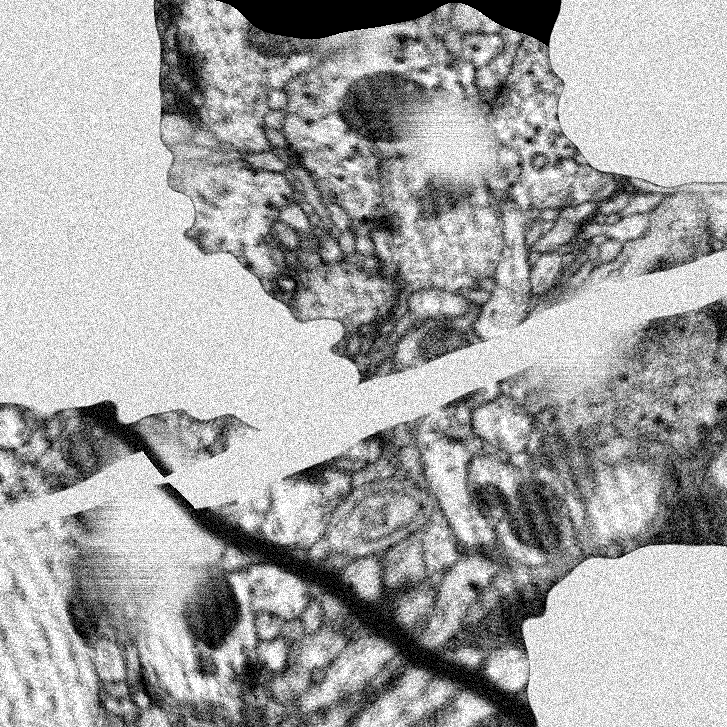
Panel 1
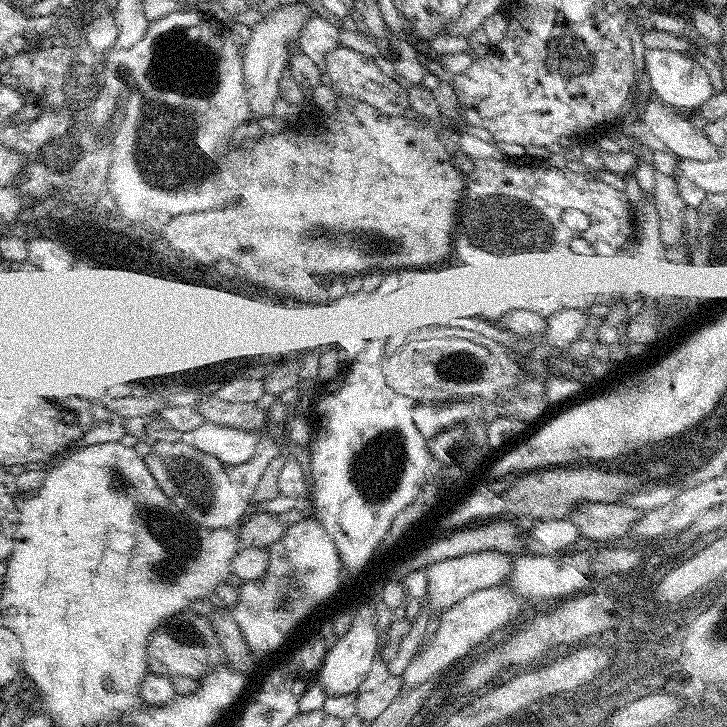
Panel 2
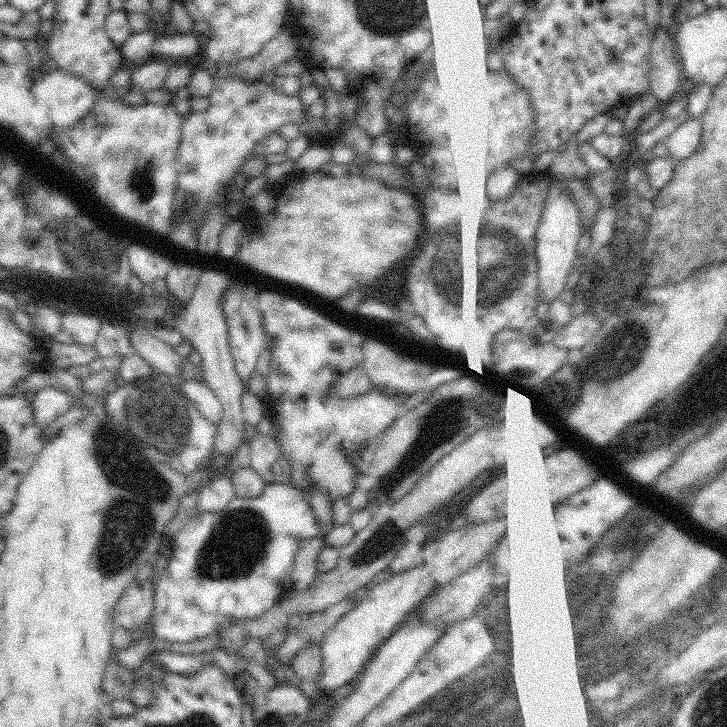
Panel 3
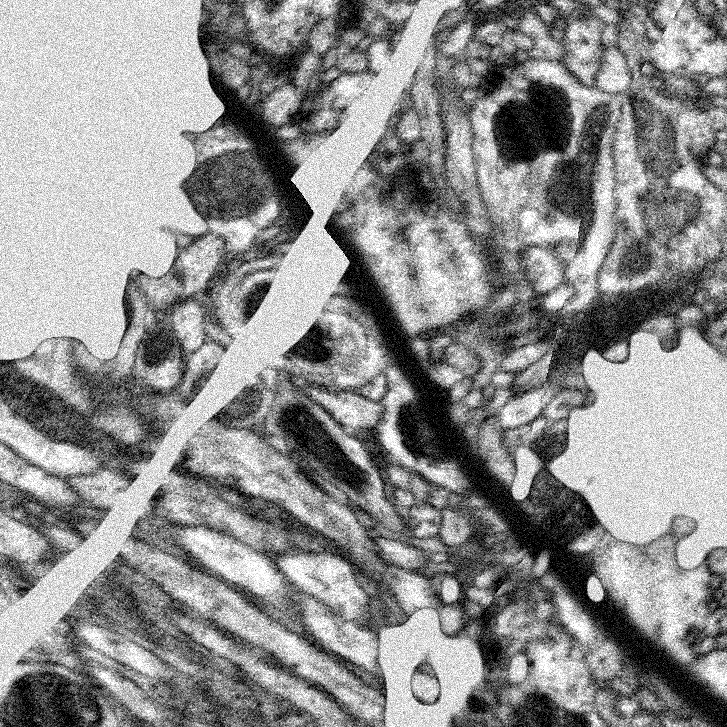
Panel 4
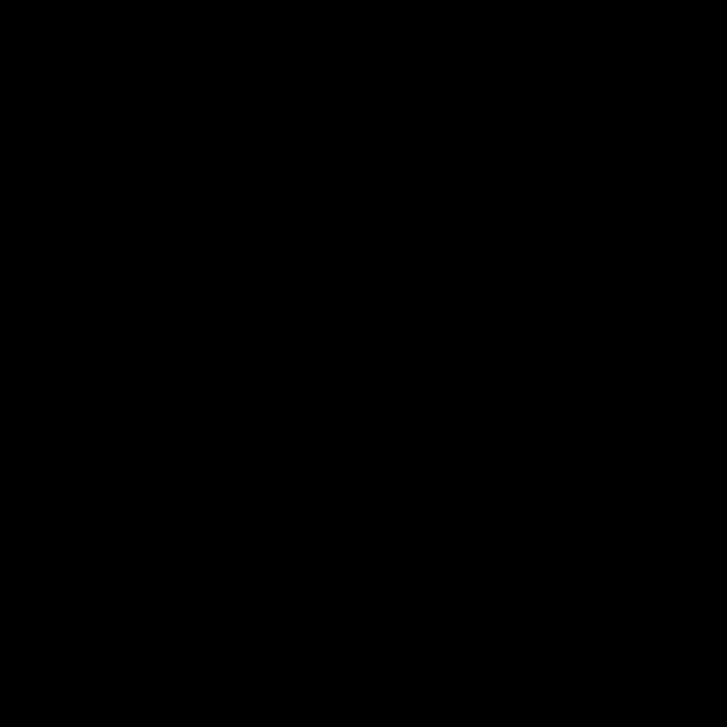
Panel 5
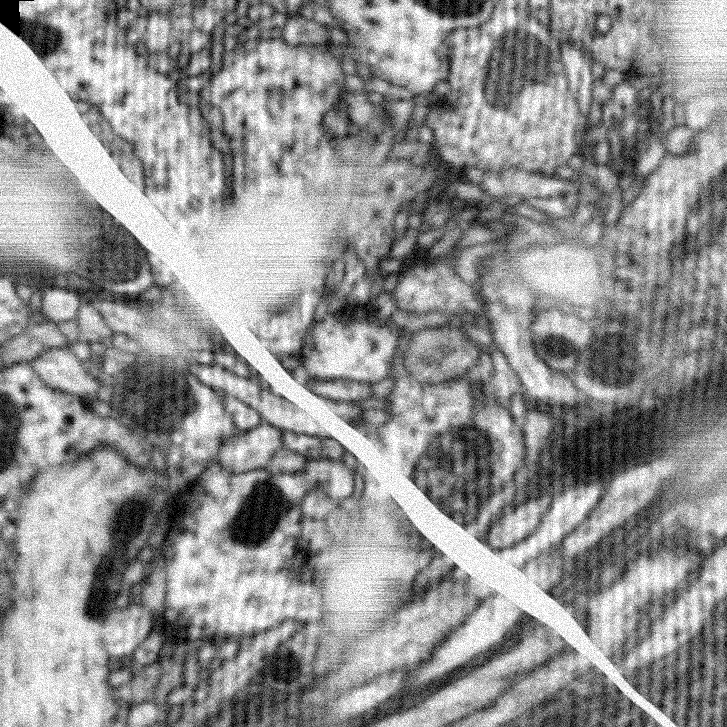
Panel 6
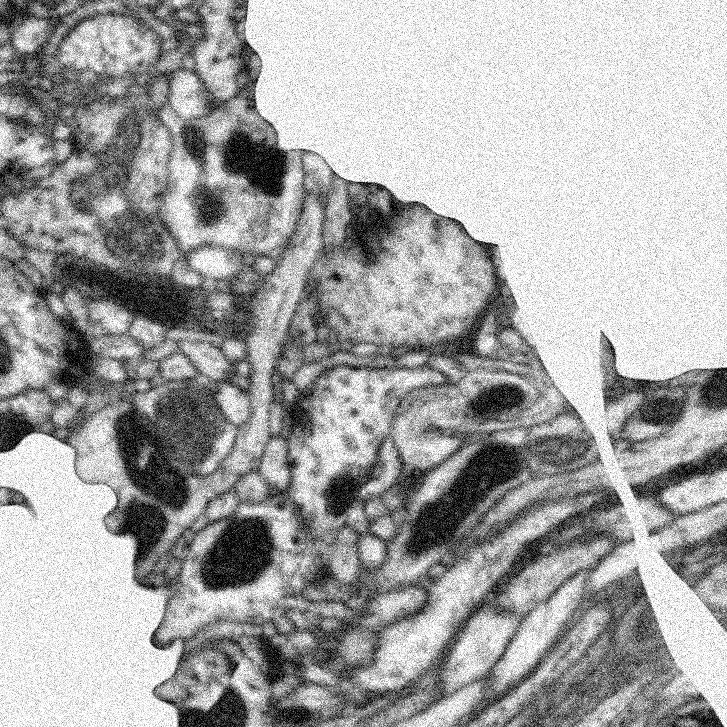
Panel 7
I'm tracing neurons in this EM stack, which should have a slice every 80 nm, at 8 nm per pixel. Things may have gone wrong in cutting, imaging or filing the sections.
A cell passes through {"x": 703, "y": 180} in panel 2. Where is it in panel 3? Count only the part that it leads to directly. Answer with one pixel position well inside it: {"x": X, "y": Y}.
{"x": 682, "y": 142}

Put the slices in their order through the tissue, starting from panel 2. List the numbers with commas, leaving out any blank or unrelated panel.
2, 4, 7, 3, 1, 6

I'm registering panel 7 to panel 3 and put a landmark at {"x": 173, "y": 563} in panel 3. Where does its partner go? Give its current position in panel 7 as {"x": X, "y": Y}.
{"x": 184, "y": 564}

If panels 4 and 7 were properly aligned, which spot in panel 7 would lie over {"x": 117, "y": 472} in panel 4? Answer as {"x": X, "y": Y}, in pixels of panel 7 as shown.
{"x": 654, "y": 503}

